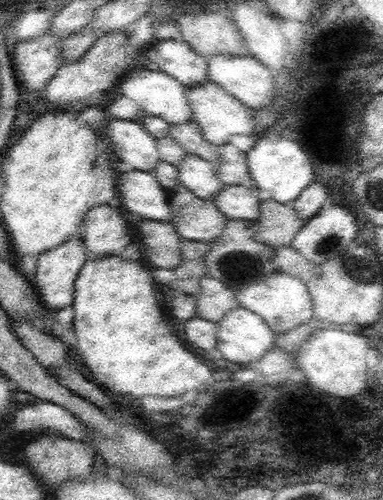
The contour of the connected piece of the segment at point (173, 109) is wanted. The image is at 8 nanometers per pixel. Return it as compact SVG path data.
M161 71L133 73L123 81L121 91L125 97L133 99L147 115L155 115L159 119L165 119L169 125L181 125L181 123L193 121L193 109L189 103L189 87L167 73L161 73Z

